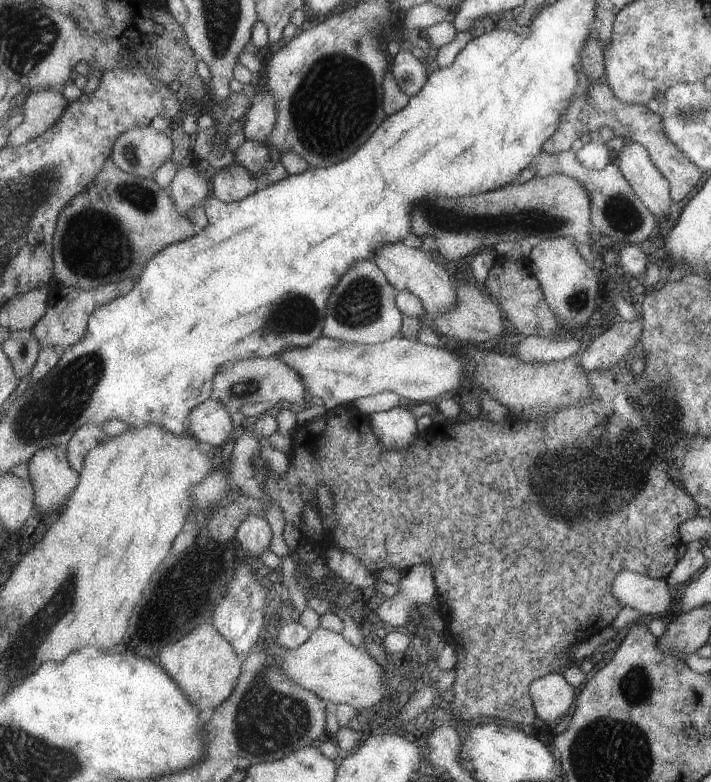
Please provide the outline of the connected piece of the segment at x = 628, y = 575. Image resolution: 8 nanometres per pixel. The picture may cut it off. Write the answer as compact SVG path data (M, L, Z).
M619 572L619 576L613 582L613 596L623 604L623 608L633 608L641 612L645 618L669 610L671 590L665 584L665 580L653 580L649 576L633 574L633 572Z

